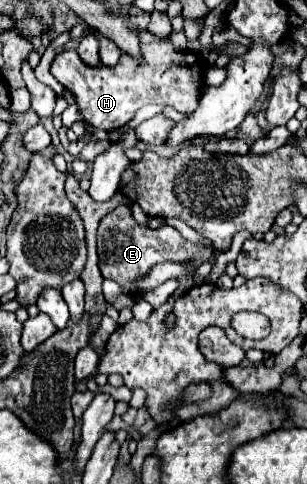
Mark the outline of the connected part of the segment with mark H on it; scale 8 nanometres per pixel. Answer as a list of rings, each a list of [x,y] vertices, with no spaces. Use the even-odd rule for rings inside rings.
[[[171,40],[141,44],[141,58],[123,54],[117,66],[87,66],[73,48],[59,52],[51,64],[51,74],[75,94],[83,118],[105,132],[125,126],[145,104],[169,104],[179,112],[191,112],[203,94],[205,70],[207,62],[201,54],[175,50]]]

